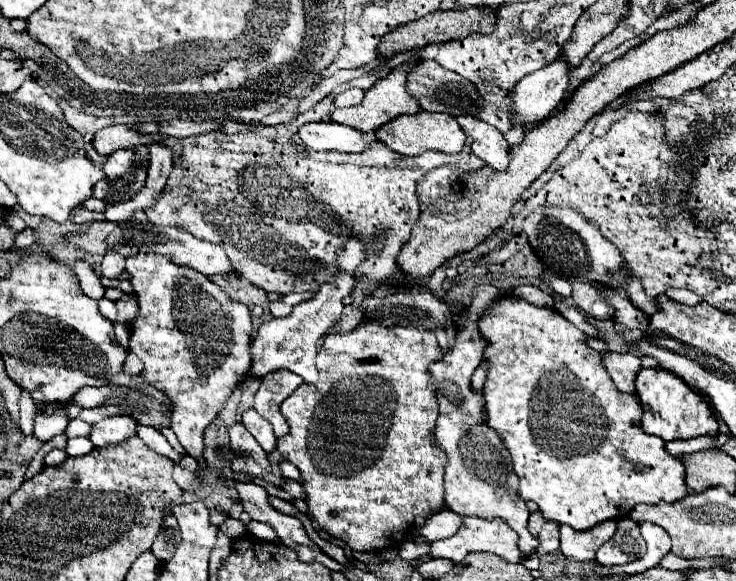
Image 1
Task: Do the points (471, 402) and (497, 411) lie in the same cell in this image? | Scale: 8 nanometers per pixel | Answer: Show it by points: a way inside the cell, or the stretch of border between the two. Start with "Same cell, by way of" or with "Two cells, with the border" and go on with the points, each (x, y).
Two cells, with the border (483, 391), (485, 407)

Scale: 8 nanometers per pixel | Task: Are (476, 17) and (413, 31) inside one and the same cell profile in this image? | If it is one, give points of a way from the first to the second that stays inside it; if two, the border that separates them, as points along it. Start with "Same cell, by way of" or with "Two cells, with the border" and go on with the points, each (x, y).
Same cell, by way of (475, 18), (444, 18)

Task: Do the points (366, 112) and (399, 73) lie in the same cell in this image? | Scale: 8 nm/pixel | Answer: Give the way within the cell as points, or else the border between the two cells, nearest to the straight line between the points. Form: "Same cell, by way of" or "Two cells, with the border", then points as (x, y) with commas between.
Same cell, by way of (381, 92)

